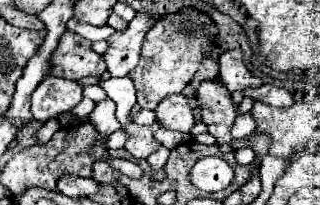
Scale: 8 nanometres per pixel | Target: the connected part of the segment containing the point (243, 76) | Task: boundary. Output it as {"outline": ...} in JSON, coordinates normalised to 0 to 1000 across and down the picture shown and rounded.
{"outline":[[[750,234],[706,244],[688,273],[688,390],[706,410],[719,449],[763,439],[775,420],[819,410],[813,380],[800,380],[763,312],[763,254]]]}

